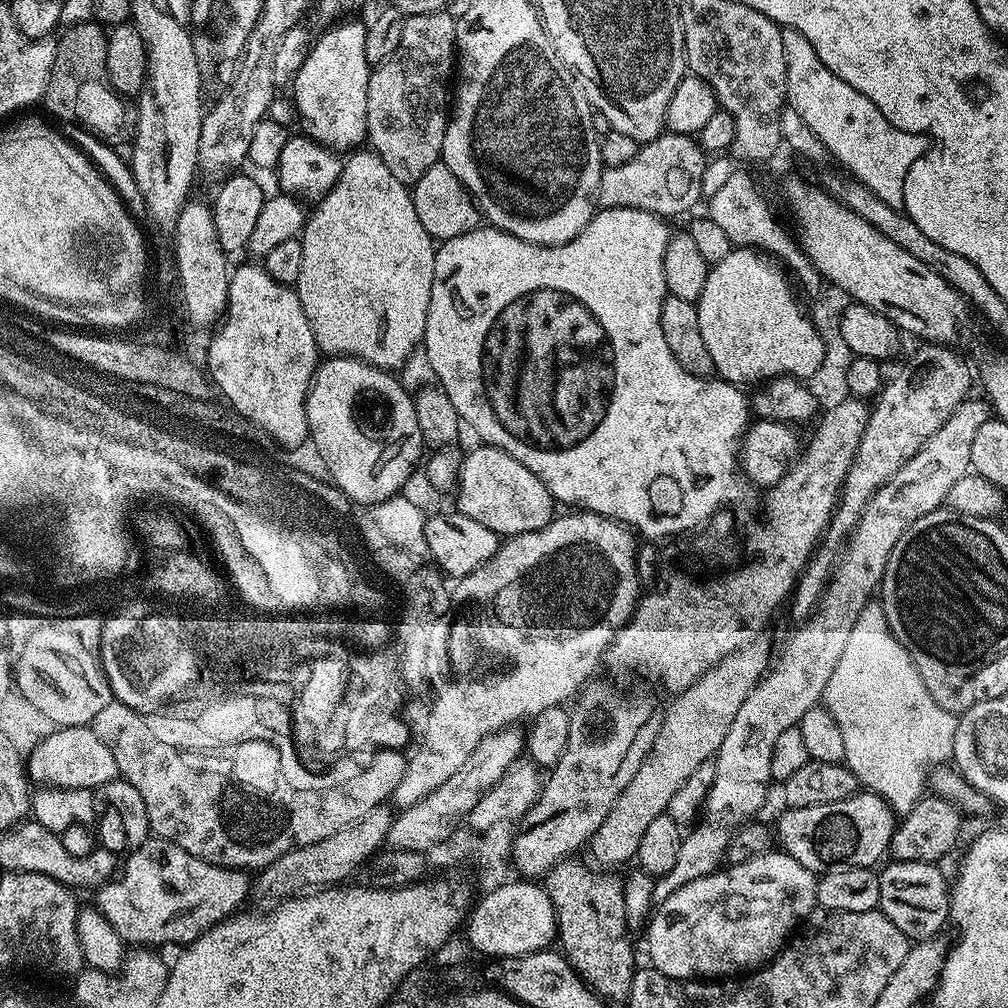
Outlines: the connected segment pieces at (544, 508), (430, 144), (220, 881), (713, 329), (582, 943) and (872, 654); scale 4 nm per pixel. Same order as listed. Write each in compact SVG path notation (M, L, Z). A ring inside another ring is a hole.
M479 447L464 456L464 465L460 467L460 479L454 489L455 511L466 514L466 518L474 518L474 522L482 522L482 526L494 530L501 538L507 538L507 536L522 538L527 532L533 532L549 524L554 519L554 511L552 512L554 501L550 490L546 490L544 483L530 470L526 470L522 462L518 462L500 448Z
M448 10L407 17L402 26L402 38L394 54L371 69L369 97L366 103L368 123L367 143L371 151L382 158L386 170L409 186L416 184L430 166L440 160L442 138L450 119L450 81L454 76L454 57L457 55L456 20Z
M149 838L142 846L127 853L125 862L117 875L95 893L95 907L114 926L114 930L128 946L160 946L156 944L180 944L187 946L203 932L239 913L245 907L244 899L253 891L254 884L247 871L238 868L223 868L194 858L168 840Z
M733 247L722 262L709 267L706 286L702 286L702 294L695 305L702 339L706 342L706 350L710 350L712 366L719 379L737 386L759 385L777 376L795 376L797 380L808 382L822 366L825 342L805 305L796 301L784 274L785 269L775 259L755 247Z
M580 858L555 864L542 880L542 887L556 908L559 947L577 976L582 977L603 1000L627 1001L638 961L632 953L631 942L624 937L630 932L623 905L624 881L619 875L615 876L615 871L597 870L591 863L583 864L576 859Z
M869 602L862 610L862 614L858 614L858 622L854 622L854 630L850 630L850 638L846 642L846 650L842 650L842 658L838 658L838 666L834 666L834 674L830 674L830 682L826 682L822 704L823 707L830 710L830 714L834 714L834 722L838 722L838 730L842 730L842 738L846 742L844 763L848 765L848 769L854 773L857 781L867 791L875 792L882 797L896 814L914 810L916 803L925 795L926 785L929 783L932 769L947 765L952 760L954 734L956 733L958 719L957 713L942 710L942 706L938 706L938 702L934 702L934 698L930 698L930 690L926 690L926 682L922 682L922 674L918 674L918 670L912 661L912 656L904 649L902 642L898 642L894 638L884 613L884 606L879 602Z

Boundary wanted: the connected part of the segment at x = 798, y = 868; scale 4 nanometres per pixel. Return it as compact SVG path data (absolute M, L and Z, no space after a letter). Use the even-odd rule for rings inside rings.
M783 850L764 852L741 864L686 882L676 893L656 904L647 921L651 967L675 980L691 980L732 978L767 964L785 947L786 941L801 927L802 922L808 919L813 908L817 907L816 882L817 877L810 870Z

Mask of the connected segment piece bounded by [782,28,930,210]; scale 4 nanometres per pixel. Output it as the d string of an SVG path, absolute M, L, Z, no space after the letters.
M783 29L782 47L788 67L786 104L793 107L806 125L810 126L824 144L827 155L831 158L833 156L845 168L843 169L845 173L851 174L865 184L886 205L899 210L903 209L906 174L910 174L910 166L914 166L914 162L918 162L918 158L922 158L922 154L928 152L929 137L925 136L923 132L907 132L891 124L882 114L882 110L878 110L878 106L874 102L870 102L870 98L866 98L866 94L858 94L858 90L854 90L854 86L850 86L850 82L842 82L842 78L838 78L838 74L834 74L825 66L822 58L818 58L818 54L814 54L814 46L810 46L810 42L806 42L806 38L802 38L802 34L798 34L798 30Z

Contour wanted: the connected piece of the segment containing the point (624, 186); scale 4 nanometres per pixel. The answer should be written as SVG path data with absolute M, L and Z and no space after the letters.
M665 131L658 139L639 145L634 158L630 158L630 162L605 167L600 175L600 185L594 200L600 208L641 208L665 218L680 216L683 212L690 211L699 200L702 200L704 196L702 174L707 165L708 160L704 149L691 135L683 136L680 133Z

